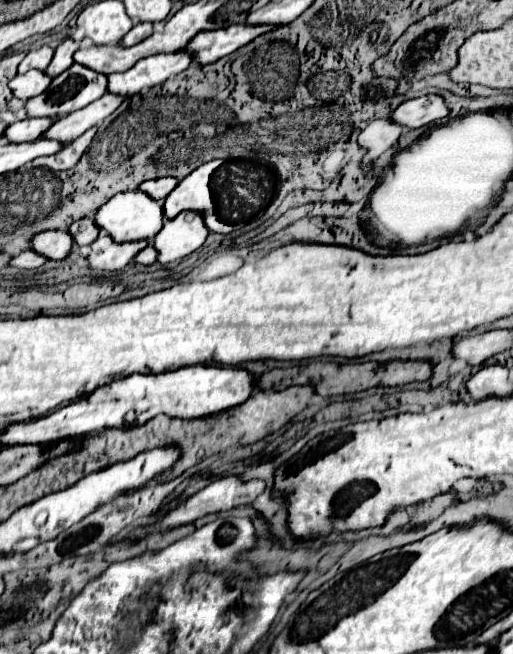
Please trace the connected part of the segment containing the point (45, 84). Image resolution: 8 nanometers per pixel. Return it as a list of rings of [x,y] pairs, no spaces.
[[[31,69],[27,71],[25,75],[17,75],[9,87],[13,91],[13,95],[21,101],[29,101],[31,97],[37,97],[39,93],[45,93],[51,85],[51,77],[45,73],[45,71],[39,71],[39,69]]]

